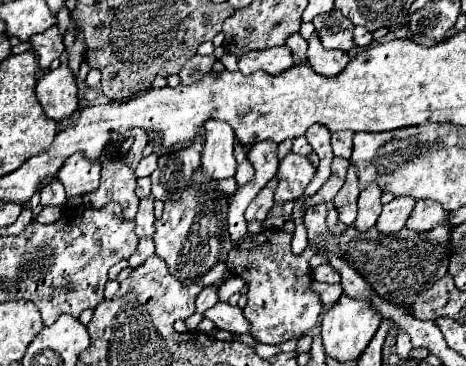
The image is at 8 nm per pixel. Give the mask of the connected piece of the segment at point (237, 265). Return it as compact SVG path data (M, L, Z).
M315 205L305 211L303 225L307 229L309 245L301 255L291 251L293 235L279 229L265 229L253 237L245 237L241 245L233 245L227 255L227 271L237 273L249 287L245 315L251 321L251 335L267 345L277 345L311 331L323 311L319 295L313 291L309 259L325 249L327 241L327 207Z

